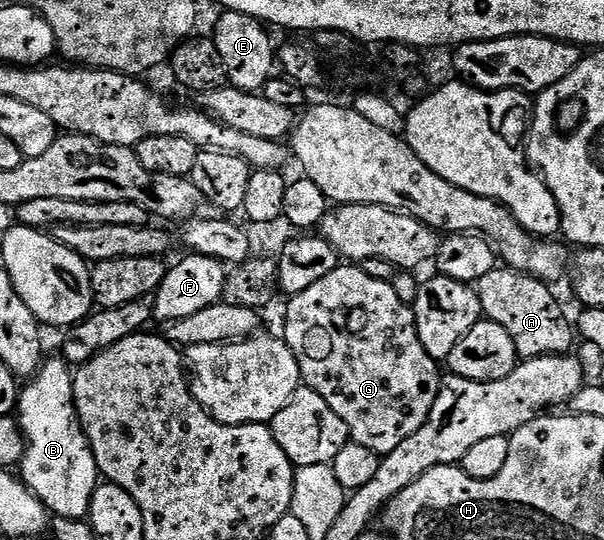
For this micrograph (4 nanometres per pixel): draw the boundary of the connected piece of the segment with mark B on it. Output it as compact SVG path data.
M62 359L50 360L26 381L27 388L25 384L19 394L17 421L26 440L21 479L48 513L60 520L86 521L91 511L91 499L101 483L101 473L75 411L72 369Z

